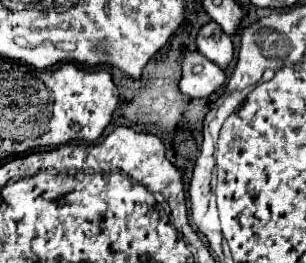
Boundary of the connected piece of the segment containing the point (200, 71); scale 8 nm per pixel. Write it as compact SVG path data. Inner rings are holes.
M186 51L182 59L180 91L188 97L208 97L224 83L224 71L198 51Z

